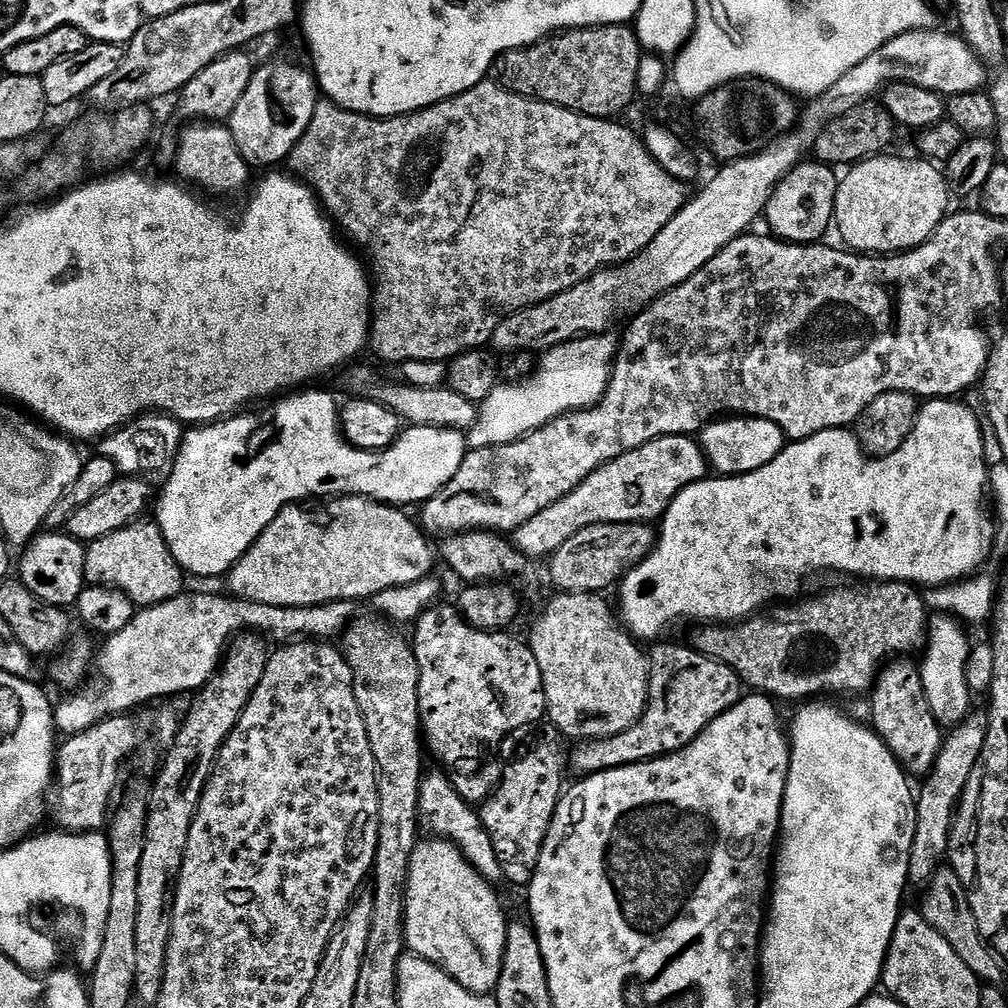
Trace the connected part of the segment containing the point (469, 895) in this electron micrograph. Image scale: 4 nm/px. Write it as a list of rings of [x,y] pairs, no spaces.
[[[428,838],[425,844],[417,843],[412,849],[408,862],[408,889],[404,895],[404,943],[407,951],[438,965],[458,983],[481,994],[495,993],[504,965],[504,942],[510,923],[509,917],[504,917],[504,908],[492,888],[495,887],[479,876],[476,867],[448,840]]]

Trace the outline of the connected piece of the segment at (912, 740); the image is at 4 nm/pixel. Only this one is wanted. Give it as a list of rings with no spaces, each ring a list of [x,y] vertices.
[[[892,658],[877,671],[870,689],[871,727],[909,777],[923,778],[931,772],[942,743],[942,727],[927,705],[917,665],[908,658]]]

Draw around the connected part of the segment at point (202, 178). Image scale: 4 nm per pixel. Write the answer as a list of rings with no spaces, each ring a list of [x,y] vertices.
[[[192,122],[189,125],[189,128],[178,136],[175,175],[185,185],[195,186],[197,189],[205,188],[200,190],[205,193],[213,192],[216,196],[228,196],[231,192],[238,191],[248,180],[250,166],[244,161],[242,154],[238,154],[228,128],[220,122]]]

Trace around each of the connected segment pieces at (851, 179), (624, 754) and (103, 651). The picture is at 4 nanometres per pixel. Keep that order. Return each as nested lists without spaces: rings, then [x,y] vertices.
[[[888,155],[857,161],[837,183],[835,231],[837,228],[849,249],[862,254],[898,254],[917,248],[936,232],[949,211],[952,196],[947,179],[933,161]]]
[[[660,642],[655,645],[656,648],[653,652],[650,652],[650,667],[648,669],[648,706],[644,709],[643,714],[641,714],[639,720],[636,723],[631,724],[624,732],[618,734],[617,736],[612,736],[608,740],[586,740],[575,745],[576,748],[572,752],[572,768],[576,774],[591,774],[594,772],[601,772],[602,770],[610,770],[611,768],[617,768],[623,764],[641,764],[643,760],[656,760],[659,756],[668,756],[672,752],[678,752],[680,749],[684,748],[687,744],[692,741],[695,736],[702,731],[714,717],[720,716],[721,713],[726,711],[728,708],[734,707],[738,701],[742,699],[742,681],[740,676],[733,668],[726,666],[722,662],[718,662],[714,658],[709,656],[703,656],[700,652],[697,652],[695,648],[691,646],[685,646],[683,648],[680,644],[664,644],[665,642]]]
[[[188,590],[181,591],[179,596],[170,598],[162,602],[161,604],[149,604],[141,607],[139,611],[133,615],[132,620],[122,630],[118,630],[114,635],[107,637],[103,641],[104,645],[100,648],[100,657],[95,657],[94,671],[85,679],[84,683],[79,688],[69,691],[68,696],[61,704],[57,703],[54,708],[54,715],[56,718],[56,731],[61,737],[67,738],[69,736],[77,736],[82,734],[86,730],[90,730],[95,724],[101,724],[104,720],[109,720],[112,716],[118,716],[121,714],[131,713],[133,710],[139,709],[141,706],[151,705],[153,702],[160,702],[163,696],[176,696],[179,692],[189,692],[189,694],[195,693],[197,690],[204,687],[204,683],[207,682],[209,677],[216,672],[216,669],[220,667],[220,661],[230,643],[230,641],[237,634],[252,633],[259,634],[265,641],[271,642],[271,640],[280,640],[276,642],[296,642],[301,638],[311,638],[317,642],[327,641],[328,636],[339,637],[343,633],[346,625],[353,619],[354,613],[352,613],[353,605],[348,602],[341,603],[329,603],[314,605],[311,608],[279,608],[278,606],[262,605],[258,602],[235,599],[228,594],[223,596],[211,596],[208,592],[188,592]]]

